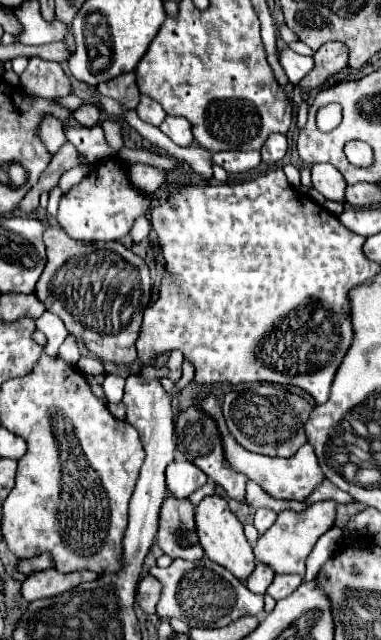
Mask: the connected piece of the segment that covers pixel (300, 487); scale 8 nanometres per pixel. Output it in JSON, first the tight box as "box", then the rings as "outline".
{"box":[195,395,323,501],"outline":[[[209,395],[209,397],[201,399],[201,401],[197,401],[195,405],[201,405],[201,409],[203,409],[205,413],[209,413],[209,415],[217,421],[217,425],[219,425],[219,429],[221,429],[221,437],[223,437],[223,445],[225,445],[225,457],[227,457],[229,465],[231,465],[233,469],[245,473],[247,479],[255,481],[255,483],[257,483],[259,487],[263,487],[263,491],[269,493],[271,497],[275,497],[275,499],[305,501],[305,499],[311,495],[311,491],[323,481],[323,473],[321,473],[321,467],[319,467],[319,463],[317,463],[317,457],[315,457],[311,445],[301,447],[291,459],[255,455],[255,453],[243,449],[241,445],[237,445],[237,441],[233,441],[233,437],[231,437],[229,431],[227,431],[225,421],[223,421],[221,407],[219,407],[219,403],[217,403],[217,399],[215,399],[213,395]]]}

